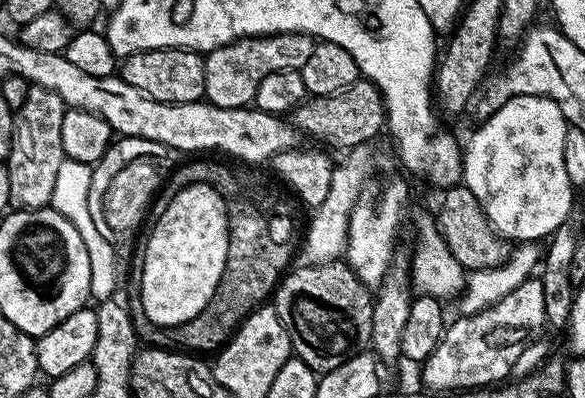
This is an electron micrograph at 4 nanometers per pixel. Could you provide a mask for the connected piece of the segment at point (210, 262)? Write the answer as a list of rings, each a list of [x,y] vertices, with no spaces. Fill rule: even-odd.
[[[189,184],[181,188],[168,202],[164,214],[152,225],[150,237],[144,246],[142,270],[142,313],[159,330],[179,328],[184,322],[196,318],[212,298],[220,278],[224,274],[224,262],[230,246],[230,219],[226,216],[228,205],[211,184]]]

